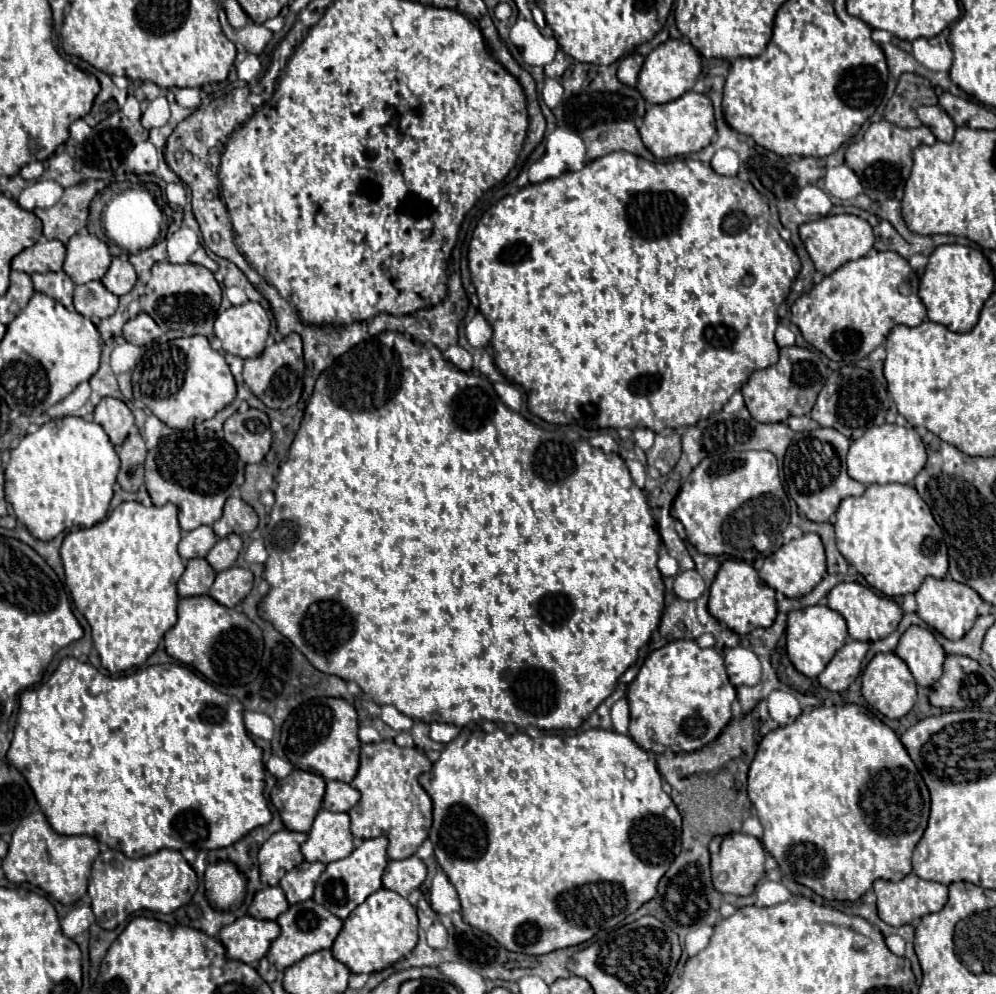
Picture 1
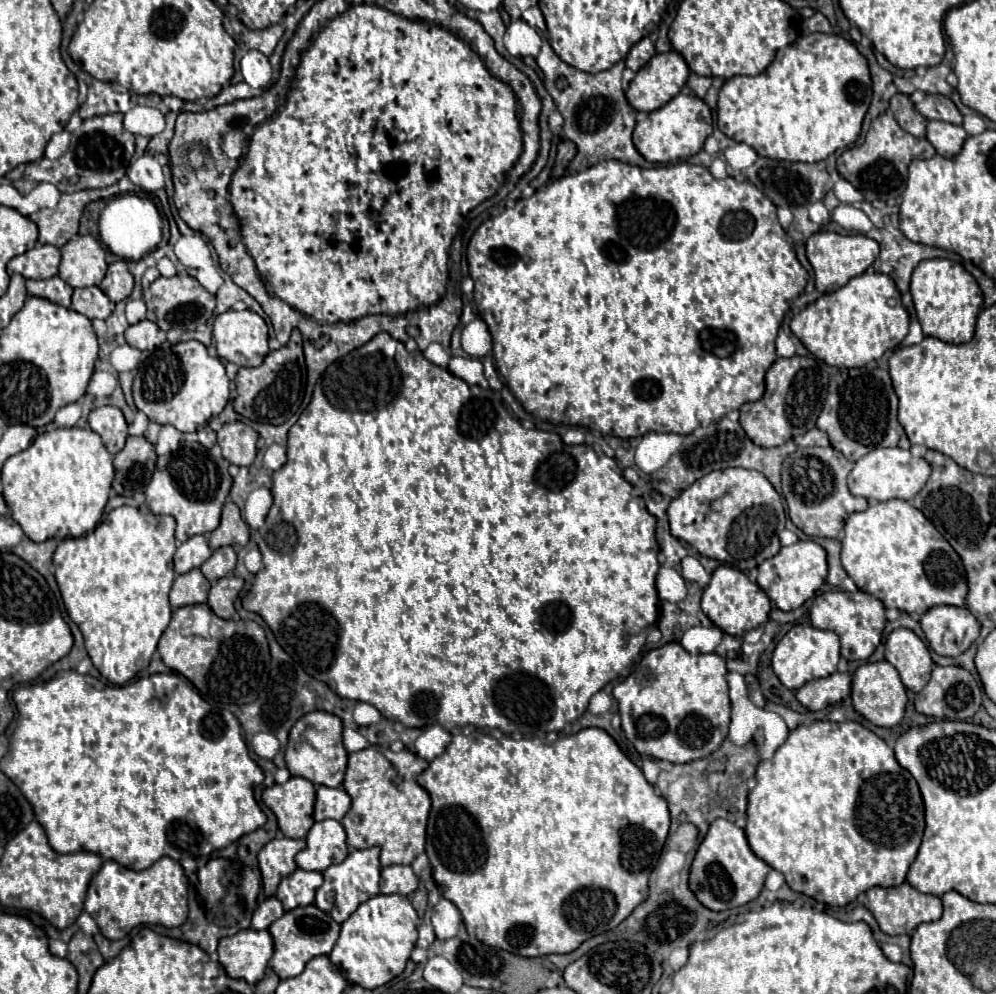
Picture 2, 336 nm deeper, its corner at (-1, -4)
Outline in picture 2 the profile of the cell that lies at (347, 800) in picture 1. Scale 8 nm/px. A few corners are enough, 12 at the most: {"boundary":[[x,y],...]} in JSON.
{"boundary":[[329,786],[317,788],[317,822],[341,820],[351,806],[349,794]]}

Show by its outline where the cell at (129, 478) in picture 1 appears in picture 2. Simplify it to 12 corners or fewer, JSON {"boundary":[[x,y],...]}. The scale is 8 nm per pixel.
{"boundary":[[129,436],[115,456],[113,490],[145,490],[155,468],[155,448]]}

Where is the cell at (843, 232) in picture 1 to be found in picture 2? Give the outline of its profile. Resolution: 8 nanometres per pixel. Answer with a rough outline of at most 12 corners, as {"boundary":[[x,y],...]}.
{"boundary":[[815,232],[807,258],[819,292],[835,292],[879,256],[865,234]]}

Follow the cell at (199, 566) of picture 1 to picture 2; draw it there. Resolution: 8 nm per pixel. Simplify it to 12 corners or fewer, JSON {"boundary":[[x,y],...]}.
{"boundary":[[201,570],[175,578],[173,608],[207,602],[209,582]]}

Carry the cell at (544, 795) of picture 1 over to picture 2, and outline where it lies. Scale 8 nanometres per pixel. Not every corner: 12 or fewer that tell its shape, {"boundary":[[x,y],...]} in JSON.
{"boundary":[[601,728],[453,734],[427,856],[483,944],[649,894],[667,800]]}

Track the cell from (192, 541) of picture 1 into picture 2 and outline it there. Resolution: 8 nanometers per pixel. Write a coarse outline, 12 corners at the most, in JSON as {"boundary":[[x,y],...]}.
{"boundary":[[193,536],[175,552],[175,572],[199,568],[211,556],[205,536]]}

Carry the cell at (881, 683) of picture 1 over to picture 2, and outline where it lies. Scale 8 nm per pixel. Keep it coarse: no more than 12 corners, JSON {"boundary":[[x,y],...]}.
{"boundary":[[887,660],[855,670],[859,714],[885,728],[899,724],[907,690]]}

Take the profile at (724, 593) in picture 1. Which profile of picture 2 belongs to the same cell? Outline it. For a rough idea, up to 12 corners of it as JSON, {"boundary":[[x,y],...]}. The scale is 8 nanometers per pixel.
{"boundary":[[731,566],[711,574],[703,612],[743,638],[769,620],[757,582]]}

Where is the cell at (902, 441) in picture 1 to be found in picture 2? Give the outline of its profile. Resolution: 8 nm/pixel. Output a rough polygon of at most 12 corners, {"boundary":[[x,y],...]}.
{"boundary":[[899,446],[859,458],[849,490],[911,500],[927,482],[925,458]]}

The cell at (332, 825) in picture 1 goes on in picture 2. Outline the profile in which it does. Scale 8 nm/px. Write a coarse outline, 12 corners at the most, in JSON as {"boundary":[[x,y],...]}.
{"boundary":[[337,820],[315,822],[307,848],[295,856],[303,870],[323,872],[347,858]]}

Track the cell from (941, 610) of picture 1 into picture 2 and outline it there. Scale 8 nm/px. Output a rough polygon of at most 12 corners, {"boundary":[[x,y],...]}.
{"boundary":[[933,606],[921,616],[929,646],[963,654],[979,620],[963,606]]}

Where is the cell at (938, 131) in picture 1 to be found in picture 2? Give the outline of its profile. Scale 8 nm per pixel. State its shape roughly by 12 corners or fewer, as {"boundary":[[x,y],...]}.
{"boundary":[[927,122],[937,154],[953,158],[967,132],[949,122]]}

